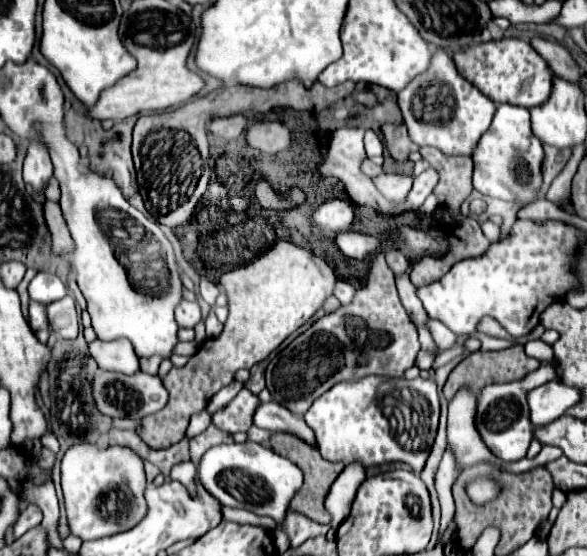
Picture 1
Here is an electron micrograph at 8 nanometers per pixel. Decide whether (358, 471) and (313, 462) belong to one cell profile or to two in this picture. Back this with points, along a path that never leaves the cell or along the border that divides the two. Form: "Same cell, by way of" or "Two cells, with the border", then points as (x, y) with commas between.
Two cells, with the border (329, 524), (331, 518), (324, 508), (324, 500), (333, 481), (346, 466)

